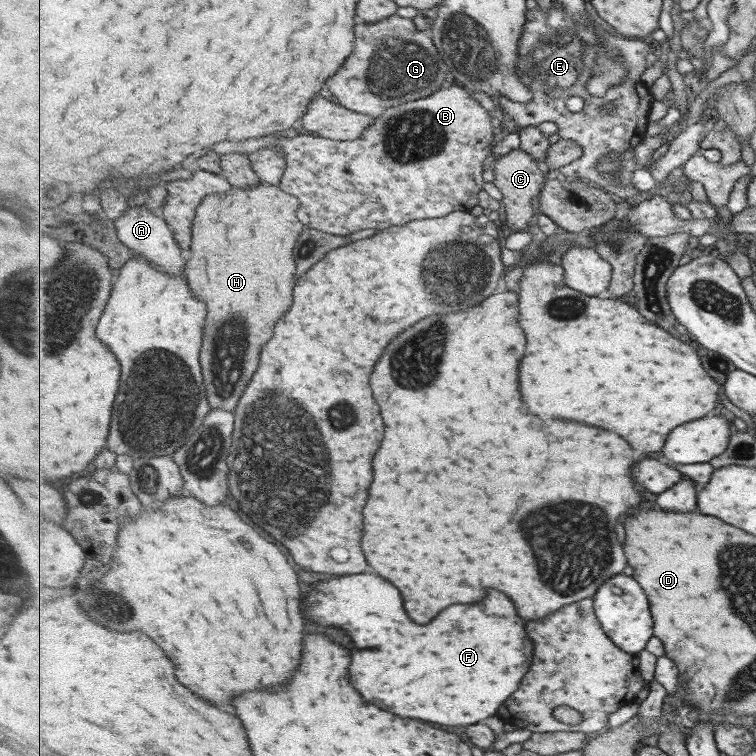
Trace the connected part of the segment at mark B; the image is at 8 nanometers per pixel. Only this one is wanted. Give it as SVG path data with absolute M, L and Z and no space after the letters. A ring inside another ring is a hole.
M448 83L446 88L441 89L441 92L435 92L435 94L427 98L416 98L415 100L411 100L411 102L405 102L399 106L389 108L385 114L381 114L381 116L375 119L375 122L371 124L371 127L367 131L363 132L365 136L361 136L357 140L331 140L328 137L309 132L303 135L294 133L289 135L263 136L261 138L251 138L244 142L219 142L219 144L213 144L213 146L208 146L205 149L222 155L231 152L241 152L250 156L254 152L257 152L257 150L261 150L261 148L277 148L279 152L285 154L285 160L287 160L288 164L284 179L279 186L285 192L291 194L291 196L295 196L301 200L301 207L297 210L299 220L309 228L323 230L323 232L329 232L329 234L347 236L347 234L353 234L353 232L359 232L359 230L365 230L365 228L381 230L402 225L412 220L439 218L455 211L473 210L479 204L479 193L483 190L483 184L486 184L486 182L483 182L483 164L485 164L487 156L492 153L491 148L494 147L496 142L497 137L493 134L495 127L493 114L484 105L479 104L473 98L472 94L463 89L462 85L458 86Z

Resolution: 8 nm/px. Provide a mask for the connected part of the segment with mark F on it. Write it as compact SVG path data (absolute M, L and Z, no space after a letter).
M357 574L357 576L339 576L327 582L317 584L303 602L303 616L309 618L313 626L327 628L335 626L345 630L357 648L379 648L387 644L397 644L413 652L413 678L405 682L381 684L377 686L377 706L385 708L403 718L417 718L427 722L437 722L445 726L465 726L477 724L489 716L495 716L499 706L517 692L523 676L533 664L533 642L527 636L525 622L517 614L515 604L503 592L491 592L489 600L481 604L469 604L469 608L445 610L437 620L429 624L413 622L405 608L399 588L387 582L377 574Z

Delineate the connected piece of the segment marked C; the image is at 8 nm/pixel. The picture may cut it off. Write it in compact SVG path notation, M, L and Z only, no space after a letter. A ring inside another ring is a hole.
M517 148L517 150L509 152L507 156L496 160L493 168L496 173L494 184L502 193L502 204L507 212L505 226L513 230L513 233L525 231L529 226L529 220L533 220L533 216L535 216L535 200L540 198L541 190L547 182L545 174L541 172L535 158L521 148Z

